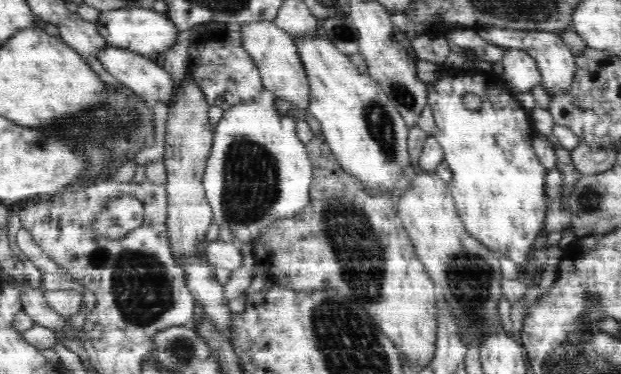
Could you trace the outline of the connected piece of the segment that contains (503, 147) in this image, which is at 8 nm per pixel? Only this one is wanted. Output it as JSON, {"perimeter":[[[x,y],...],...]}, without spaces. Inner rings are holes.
{"perimeter":[[[444,66],[439,73],[441,75],[437,82],[427,87],[428,104],[435,117],[433,136],[443,147],[444,160],[453,173],[450,192],[455,199],[459,217],[467,232],[483,246],[499,256],[509,256],[521,273],[526,272],[526,265],[534,251],[535,238],[545,231],[543,221],[549,204],[545,192],[547,170],[533,149],[533,129],[529,124],[529,116],[518,105],[514,91],[493,74],[480,73],[473,77]],[[467,92],[481,98],[481,107],[467,109],[463,105],[461,99]]]}

